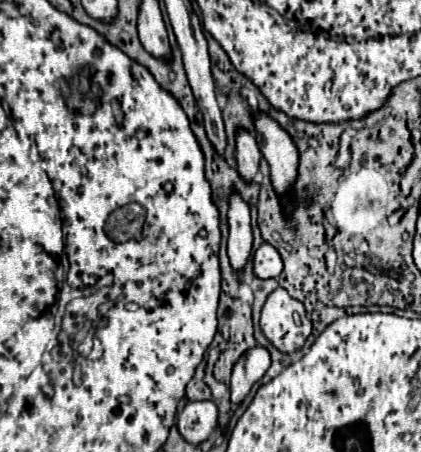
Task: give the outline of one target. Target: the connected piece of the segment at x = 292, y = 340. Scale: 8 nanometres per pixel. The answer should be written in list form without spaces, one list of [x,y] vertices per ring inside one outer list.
[[[274,289],[260,317],[260,329],[268,341],[282,353],[294,353],[302,349],[304,341],[312,331],[312,321],[308,319],[304,305],[288,295],[286,289]]]

